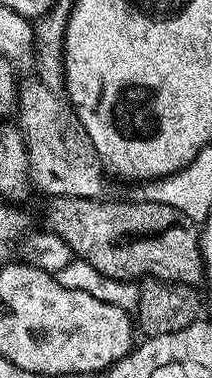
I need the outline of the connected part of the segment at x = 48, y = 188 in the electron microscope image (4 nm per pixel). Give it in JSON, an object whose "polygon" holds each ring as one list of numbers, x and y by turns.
{"polygon":[[27,77,22,79,18,93,17,117,25,138,30,185,49,198,101,198,107,174,78,114,64,97,50,92,38,78]]}

